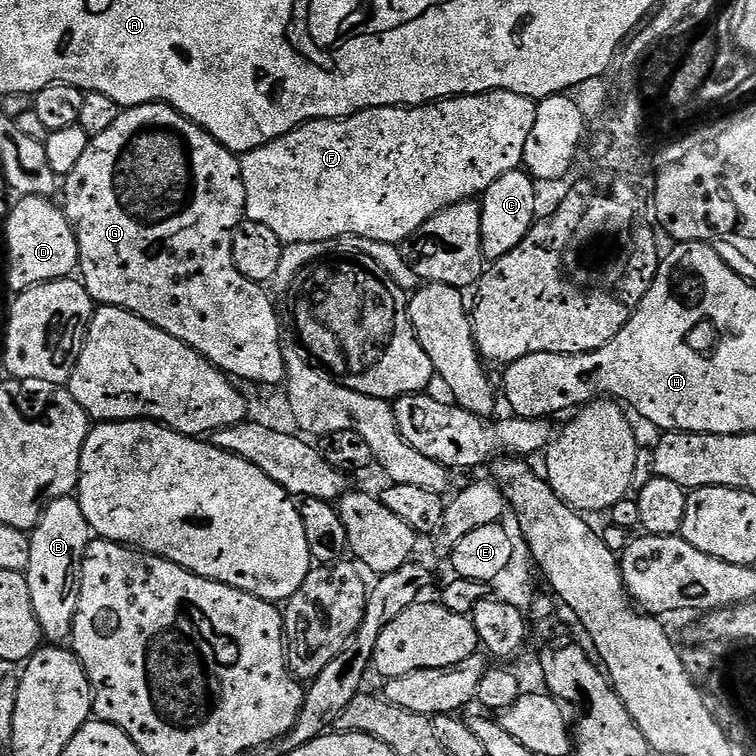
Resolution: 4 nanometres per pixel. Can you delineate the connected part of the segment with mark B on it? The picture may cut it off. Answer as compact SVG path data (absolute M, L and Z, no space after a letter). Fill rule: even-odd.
M63 496L48 503L39 524L30 535L30 566L26 573L30 602L34 602L34 612L43 639L48 642L64 642L72 634L72 623L80 597L80 567L94 533L90 522L86 522L86 514L82 514L79 499Z

